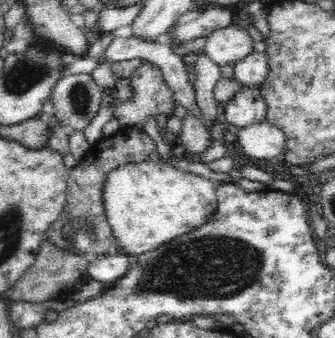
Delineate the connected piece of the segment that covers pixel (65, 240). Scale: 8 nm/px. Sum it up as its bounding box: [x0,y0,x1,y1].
[45,132,150,261]

